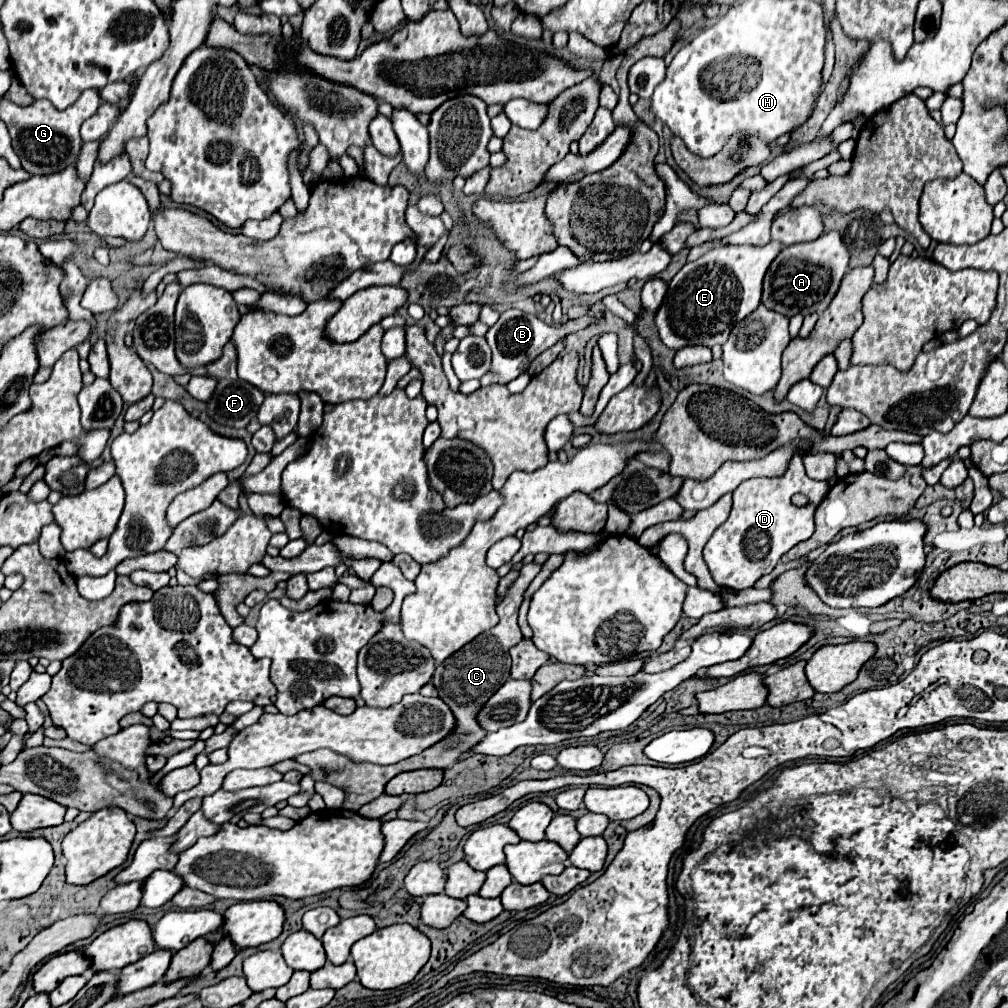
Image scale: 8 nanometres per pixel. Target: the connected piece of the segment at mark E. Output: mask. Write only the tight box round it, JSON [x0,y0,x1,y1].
[654,242,780,350]

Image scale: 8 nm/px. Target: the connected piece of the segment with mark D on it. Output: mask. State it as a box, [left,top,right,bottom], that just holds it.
[704,454,828,590]

